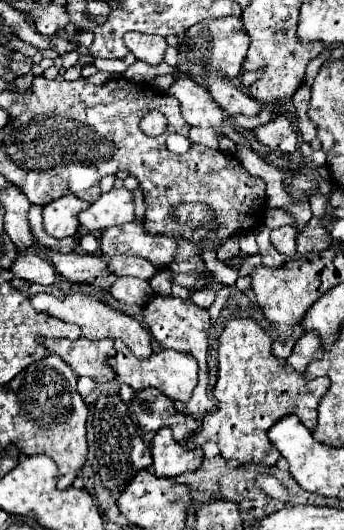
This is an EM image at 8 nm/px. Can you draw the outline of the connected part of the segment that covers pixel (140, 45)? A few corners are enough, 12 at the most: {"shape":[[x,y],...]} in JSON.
{"shape":[[135,33],[125,35],[125,45],[139,61],[157,67],[167,41]]}

